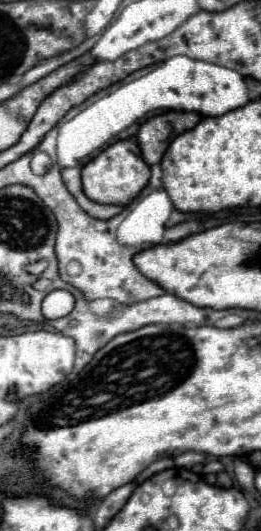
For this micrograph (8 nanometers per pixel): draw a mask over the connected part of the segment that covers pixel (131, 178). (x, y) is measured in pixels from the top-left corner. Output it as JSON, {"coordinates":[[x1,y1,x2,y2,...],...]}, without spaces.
{"coordinates":[[118,140,106,150,102,150,94,160,90,160,82,168,82,184,84,192,90,200,98,204,116,204,116,206,128,206,148,184,150,180,150,168,142,160,140,148,132,140]]}

